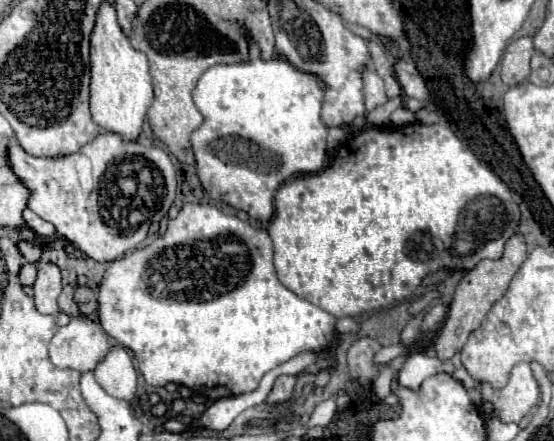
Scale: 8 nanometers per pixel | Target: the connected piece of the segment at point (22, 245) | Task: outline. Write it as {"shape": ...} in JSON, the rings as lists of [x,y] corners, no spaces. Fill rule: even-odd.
{"shape":[[[18,241],[18,249],[28,263],[38,263],[42,259],[44,251],[48,249],[48,245],[40,245],[40,243],[32,243],[32,241]]]}

